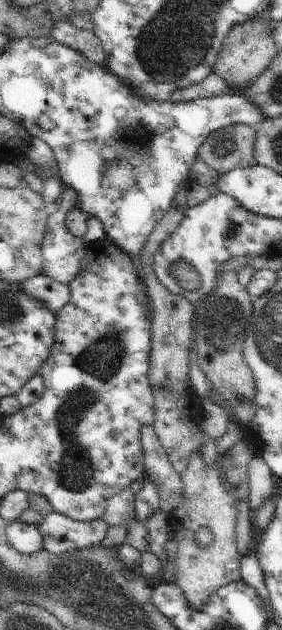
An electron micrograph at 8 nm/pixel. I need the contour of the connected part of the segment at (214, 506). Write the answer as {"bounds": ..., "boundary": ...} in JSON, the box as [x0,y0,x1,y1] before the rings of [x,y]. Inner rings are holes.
{"bounds":[169,438,254,609],"boundary":[[[242,438],[217,461],[218,465],[214,463],[207,467],[200,450],[197,449],[195,453],[191,453],[189,465],[180,475],[183,483],[181,495],[184,499],[173,511],[169,521],[173,538],[178,540],[177,553],[171,565],[175,569],[175,583],[185,593],[193,609],[201,609],[201,605],[205,605],[210,595],[220,587],[242,579],[235,535],[239,515],[237,501],[243,499],[245,503],[249,503],[251,489],[247,469],[254,455],[249,441]],[[199,527],[209,527],[213,532],[213,541],[208,547],[201,547],[195,541]]]}

